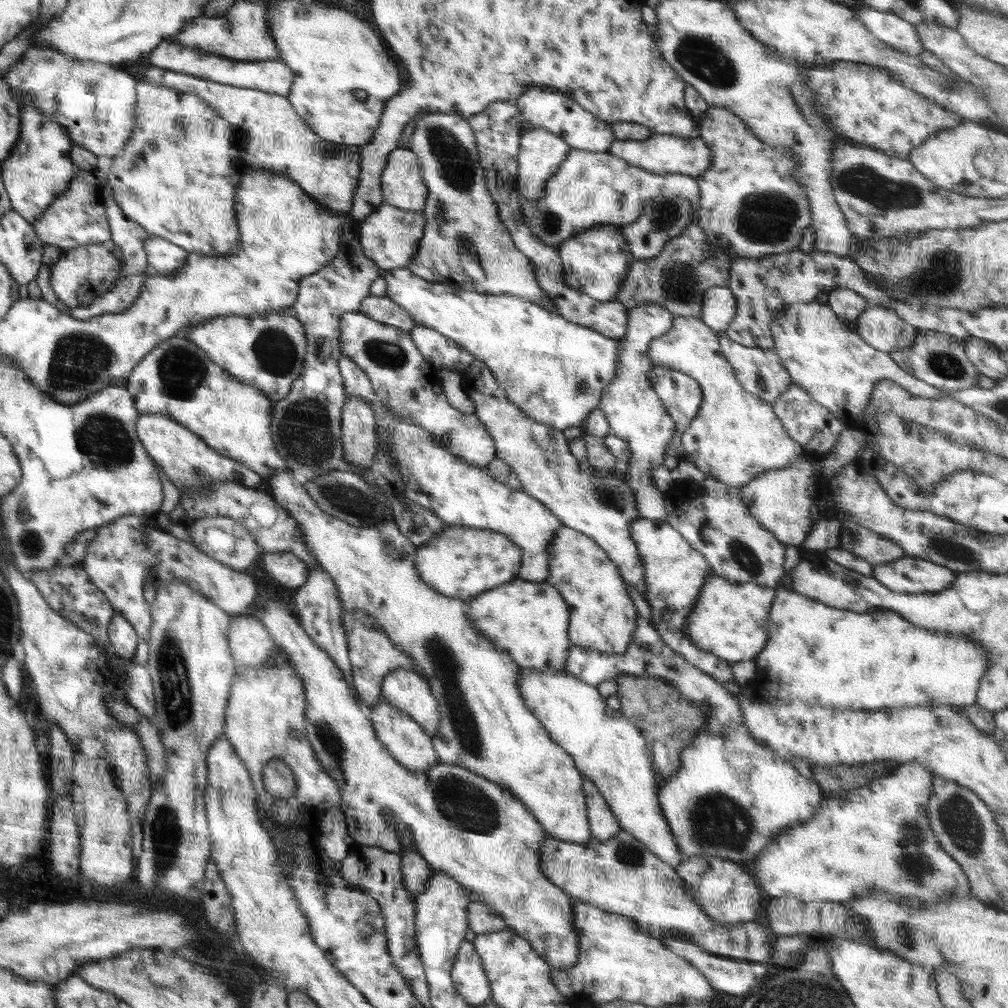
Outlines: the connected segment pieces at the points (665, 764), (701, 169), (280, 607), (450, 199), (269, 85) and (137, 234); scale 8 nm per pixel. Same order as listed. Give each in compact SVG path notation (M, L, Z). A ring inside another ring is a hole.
M618 676L613 680L618 685L615 695L622 703L620 713L632 721L647 740L655 772L664 780L673 777L682 766L680 754L683 747L688 746L698 732L702 732L708 711L693 704L688 697L681 697L672 683L666 684L664 680L656 680L656 677Z
M653 134L646 140L614 140L608 153L626 160L630 165L642 167L655 173L682 173L693 177L704 174L712 164L712 149L698 136L694 139L672 135Z
M264 602L264 608L260 608L256 616L270 631L275 644L281 646L282 652L304 681L307 708L305 736L324 771L340 788L338 808L344 813L348 835L354 844L380 845L389 851L400 852L398 833L381 816L382 808L392 809L394 815L410 827L416 849L432 870L444 871L460 881L468 889L471 901L482 901L496 909L507 927L528 940L535 952L544 957L552 968L570 971L578 962L580 954L579 933L575 927L576 900L540 871L540 842L544 842L547 834L528 807L512 791L458 765L439 762L422 772L402 766L378 740L369 714L358 706L334 660L304 632L292 610L288 610L281 602Z
M429 113L424 114L416 122L412 134L412 147L410 151L416 153L420 163L420 173L428 196L423 208L424 236L419 241L418 252L412 262L406 266L416 276L434 282L453 282L464 290L486 293L492 295L520 296L548 312L554 313L552 301L546 291L538 285L536 271L528 255L524 255L512 242L508 230L498 216L498 205L490 195L484 183L484 169L478 162L476 139L470 123L456 113Z
M163 40L150 56L150 64L158 66L158 68L166 68L166 70L176 70L194 74L203 79L212 80L217 84L224 84L228 87L257 89L261 92L276 94L287 97L293 87L295 75L288 68L284 61L280 60L258 60L244 61L237 59L228 59L216 53L204 52L198 47L184 47L178 42Z
M105 189L107 204L107 219L111 228L111 239L123 251L120 278L144 273L148 266L147 252L144 251L144 242L148 240L149 233L138 221L134 221L124 213L118 201L114 199L114 191Z

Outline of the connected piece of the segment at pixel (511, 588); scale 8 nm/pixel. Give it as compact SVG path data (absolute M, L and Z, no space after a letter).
M517 577L514 581L500 584L499 587L492 588L472 600L466 601L468 610L466 615L470 621L476 625L476 629L486 635L496 648L506 649L508 654L523 668L536 668L540 672L554 672L554 674L566 674L566 658L568 650L573 644L568 638L568 622L570 621L570 609L564 601L560 592L546 581L532 582Z

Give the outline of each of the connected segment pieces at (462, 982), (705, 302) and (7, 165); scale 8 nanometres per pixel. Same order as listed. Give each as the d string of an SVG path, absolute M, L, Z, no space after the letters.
M464 941L451 971L453 986L473 1006L489 1004L492 989L473 942Z
M714 286L708 288L702 296L702 310L700 318L712 330L725 332L728 324L732 322L736 314L736 297L726 286Z
M20 106L20 136L2 164L3 184L11 199L12 211L20 213L29 222L38 220L48 206L60 198L74 176L76 166L71 159L74 142L68 130L56 117L46 115L34 106Z

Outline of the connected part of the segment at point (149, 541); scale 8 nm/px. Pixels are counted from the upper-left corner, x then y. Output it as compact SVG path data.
M124 515L109 525L96 528L96 537L88 544L83 560L84 571L110 601L114 612L120 611L138 635L150 642L151 605L144 599L144 586L168 586L172 582L188 584L218 608L230 614L244 612L256 602L256 584L244 572L230 570L186 540L152 528L147 516Z

